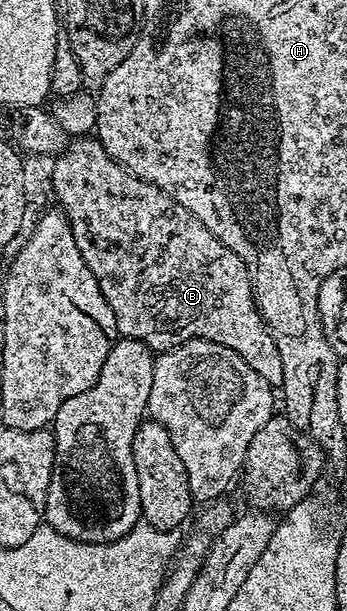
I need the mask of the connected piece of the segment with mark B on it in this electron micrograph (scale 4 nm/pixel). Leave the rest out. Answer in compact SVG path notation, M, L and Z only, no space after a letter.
M76 138L67 150L54 160L54 163L55 168L51 171L51 187L55 190L56 201L60 203L56 204L67 216L69 225L73 229L73 239L77 241L77 249L81 249L81 257L85 257L85 265L89 265L89 269L93 269L93 273L97 277L97 285L101 289L105 301L109 301L109 309L113 309L113 317L117 317L117 329L122 338L141 341L145 345L149 345L149 349L156 353L172 351L174 347L179 347L191 339L208 339L217 345L225 345L225 349L233 349L233 353L237 353L237 357L241 357L241 361L245 361L245 365L249 365L249 369L253 369L253 373L261 373L261 377L265 377L265 381L272 389L282 388L281 353L277 353L277 345L269 333L267 323L261 317L259 306L255 303L255 291L251 287L247 267L241 261L241 257L237 253L233 253L233 249L229 249L220 239L213 237L213 233L209 233L209 229L205 229L205 225L201 225L201 221L197 221L197 217L193 217L193 213L189 213L189 209L185 209L185 205L177 205L177 201L173 201L173 197L169 197L161 189L157 189L157 185L137 177L131 171L126 171L99 144L98 138Z

